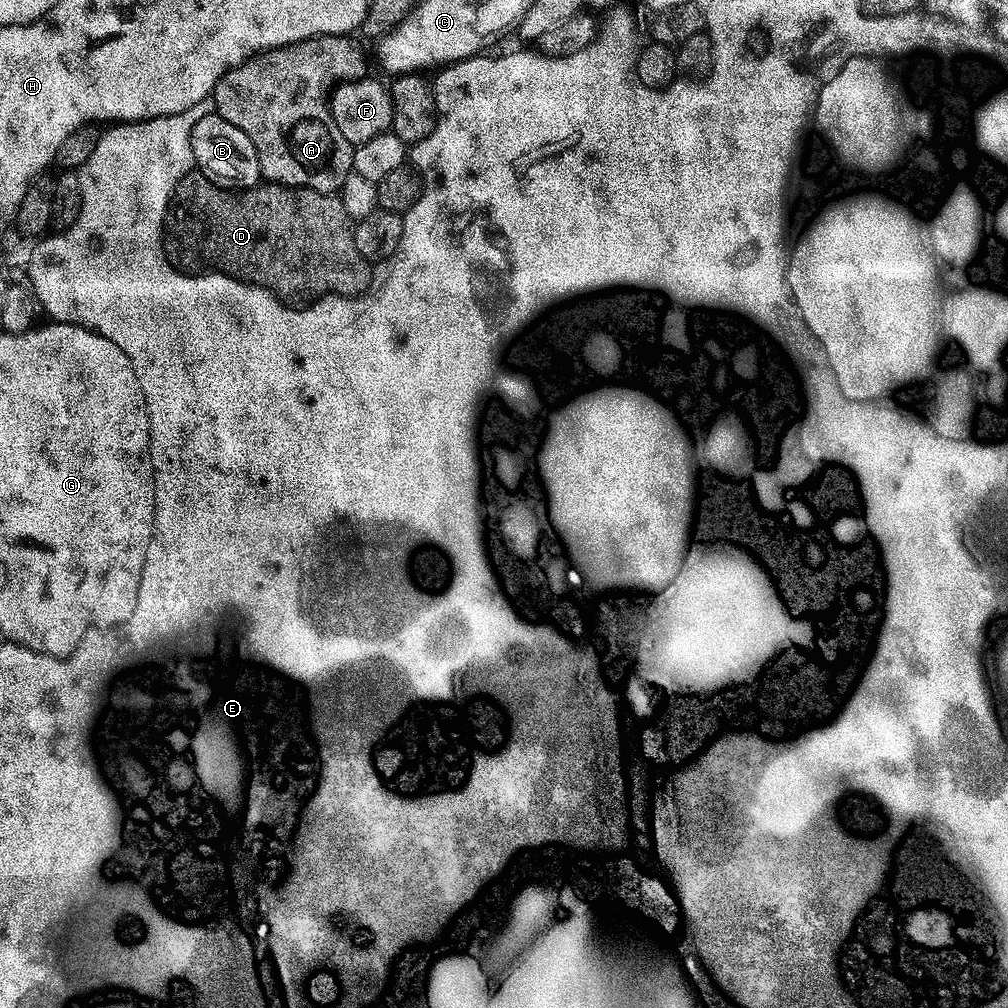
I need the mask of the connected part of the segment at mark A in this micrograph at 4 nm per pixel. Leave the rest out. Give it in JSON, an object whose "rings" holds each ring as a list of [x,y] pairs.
{"rings":[[[351,35],[347,36],[315,36],[309,40],[299,40],[293,44],[287,44],[281,48],[269,48],[267,52],[261,52],[240,64],[236,68],[232,68],[222,77],[214,86],[212,95],[212,107],[215,115],[226,118],[226,122],[230,122],[230,126],[238,126],[238,130],[242,130],[250,138],[250,142],[254,142],[254,150],[258,150],[258,162],[260,163],[260,175],[265,181],[273,184],[287,184],[290,188],[309,188],[315,192],[327,192],[329,194],[339,193],[340,188],[346,182],[346,178],[352,171],[352,153],[354,145],[346,142],[346,138],[342,138],[342,130],[338,130],[338,122],[334,122],[332,110],[329,104],[330,93],[338,84],[348,84],[351,80],[362,80],[369,75],[368,60],[364,57],[364,52],[358,45],[352,41]]]}

